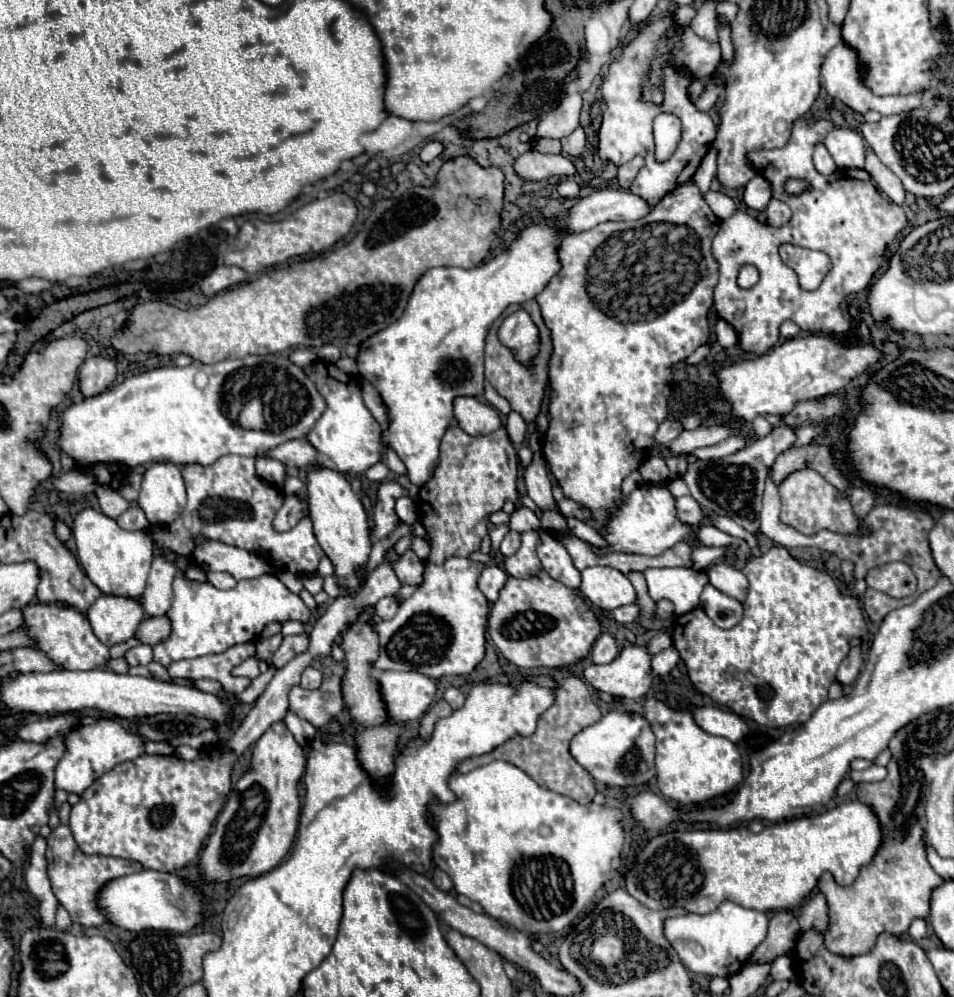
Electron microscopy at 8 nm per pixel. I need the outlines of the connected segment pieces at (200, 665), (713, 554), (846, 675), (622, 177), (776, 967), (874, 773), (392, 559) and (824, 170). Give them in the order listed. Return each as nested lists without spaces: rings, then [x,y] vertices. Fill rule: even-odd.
[[[250,642],[250,644],[232,646],[230,650],[226,650],[222,654],[172,662],[170,676],[172,678],[192,678],[192,680],[212,678],[212,680],[218,680],[224,686],[224,690],[240,694],[250,686],[252,680],[250,678],[234,678],[230,672],[236,664],[250,658],[254,654],[254,650],[256,650],[256,646]]]
[[[702,546],[702,548],[694,548],[694,550],[692,550],[692,562],[694,562],[692,568],[704,570],[704,568],[710,566],[714,560],[720,560],[726,552],[728,552],[728,548],[722,548],[722,546],[710,546],[710,548]]]
[[[854,640],[854,642],[852,642],[852,650],[850,650],[850,654],[844,658],[844,662],[842,662],[840,668],[838,668],[836,680],[838,680],[844,688],[850,686],[850,684],[856,680],[856,676],[860,674],[862,664],[864,664],[864,652],[862,652],[860,642]]]
[[[634,160],[628,162],[628,164],[624,164],[624,166],[620,166],[618,168],[618,184],[620,184],[620,188],[628,190],[630,184],[632,184],[632,180],[634,180],[634,176],[636,176],[636,172],[638,172],[638,168],[634,166]]]
[[[780,956],[772,962],[770,968],[770,978],[772,980],[792,980],[794,978],[794,968],[792,968],[792,960],[788,956]]]
[[[872,764],[870,768],[866,768],[862,772],[850,772],[850,778],[852,778],[854,784],[858,784],[858,782],[878,782],[884,776],[886,776],[886,768],[876,766],[876,764]]]
[[[390,548],[386,552],[384,560],[392,566],[392,570],[396,572],[396,576],[402,584],[420,584],[422,582],[424,562],[414,554],[414,550],[406,550],[404,554],[396,554],[396,550]]]
[[[820,142],[816,148],[814,148],[814,166],[820,174],[832,174],[836,170],[836,164],[834,160],[830,158],[826,146]]]

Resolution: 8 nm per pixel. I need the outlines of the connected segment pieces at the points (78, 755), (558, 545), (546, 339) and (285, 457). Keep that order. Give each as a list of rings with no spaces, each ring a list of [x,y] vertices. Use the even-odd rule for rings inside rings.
[[[108,718],[92,726],[80,726],[64,738],[64,756],[58,760],[58,766],[56,766],[54,788],[82,794],[94,780],[98,780],[102,774],[112,770],[116,764],[134,760],[140,754],[144,754],[142,746],[144,746],[142,736],[124,730],[118,722]]]
[[[550,532],[540,534],[540,544],[536,546],[536,554],[542,562],[542,568],[558,582],[562,582],[570,590],[578,590],[581,584],[581,573],[576,570],[574,560],[566,554],[566,546],[562,540]]]
[[[528,300],[528,302],[524,302],[524,304],[512,304],[512,306],[508,306],[508,308],[502,312],[502,316],[492,324],[490,334],[488,334],[488,338],[486,338],[486,380],[496,388],[496,392],[498,392],[500,396],[504,396],[504,398],[510,402],[512,410],[518,412],[518,414],[524,418],[524,422],[528,422],[528,424],[534,422],[536,416],[538,416],[538,412],[540,412],[540,404],[542,404],[542,398],[544,398],[546,382],[548,382],[548,378],[546,378],[546,366],[548,366],[550,352],[552,352],[550,330],[548,330],[548,328],[544,326],[544,322],[542,322],[540,308],[538,308],[536,300]],[[520,308],[530,314],[530,318],[534,320],[534,324],[536,324],[538,330],[540,330],[540,352],[534,356],[534,366],[522,366],[522,362],[518,362],[518,360],[514,358],[514,352],[512,352],[510,348],[502,346],[502,342],[500,342],[500,338],[498,338],[498,326],[502,326],[502,322],[504,322],[506,316],[510,316],[512,312],[516,312],[516,310],[520,310]]]
[[[306,438],[284,442],[282,446],[268,450],[266,456],[280,460],[282,464],[294,466],[294,468],[308,468],[310,464],[316,464],[316,450],[312,448],[312,444]]]

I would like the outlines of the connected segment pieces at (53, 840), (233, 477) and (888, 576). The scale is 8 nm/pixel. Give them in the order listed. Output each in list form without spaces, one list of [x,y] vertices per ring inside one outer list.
[[[58,824],[52,834],[48,836],[48,876],[52,882],[52,892],[56,894],[58,902],[68,910],[74,924],[80,924],[84,928],[100,926],[106,918],[96,908],[96,894],[98,890],[112,878],[134,874],[142,870],[142,864],[126,858],[112,858],[112,856],[98,856],[98,854],[84,854],[78,844],[72,838],[68,824]]]
[[[222,456],[218,462],[210,466],[200,466],[200,464],[188,464],[182,468],[186,492],[188,492],[188,502],[186,510],[166,528],[160,530],[150,530],[148,534],[152,540],[162,548],[162,550],[172,550],[184,556],[184,538],[202,534],[212,540],[220,540],[250,552],[266,552],[278,566],[280,562],[286,568],[298,576],[302,574],[312,574],[318,568],[320,558],[324,556],[324,550],[320,548],[312,522],[308,516],[304,516],[292,530],[288,532],[274,532],[272,528],[272,518],[282,506],[282,492],[268,482],[262,482],[262,478],[256,478],[254,470],[256,458],[246,458],[246,456]]]
[[[888,562],[886,566],[872,568],[866,584],[892,598],[906,598],[916,590],[914,572],[904,562]]]

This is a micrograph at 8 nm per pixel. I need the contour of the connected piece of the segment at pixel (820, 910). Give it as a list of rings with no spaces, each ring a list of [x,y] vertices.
[[[816,894],[812,896],[808,902],[804,902],[798,910],[798,922],[802,930],[808,928],[816,928],[820,932],[826,930],[828,924],[828,904],[824,894]]]

